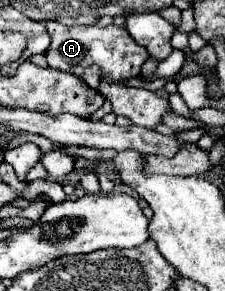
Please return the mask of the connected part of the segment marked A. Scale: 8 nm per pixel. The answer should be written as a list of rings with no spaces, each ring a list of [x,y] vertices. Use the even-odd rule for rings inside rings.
[[[47,22],[47,32],[51,36],[51,44],[45,52],[49,68],[69,72],[75,76],[83,76],[87,66],[99,64],[107,80],[121,82],[121,80],[137,78],[141,74],[141,66],[149,58],[149,52],[141,44],[135,44],[135,40],[129,36],[125,28],[119,28],[113,24],[107,28],[97,28],[97,26],[71,26],[69,28],[59,22]]]

